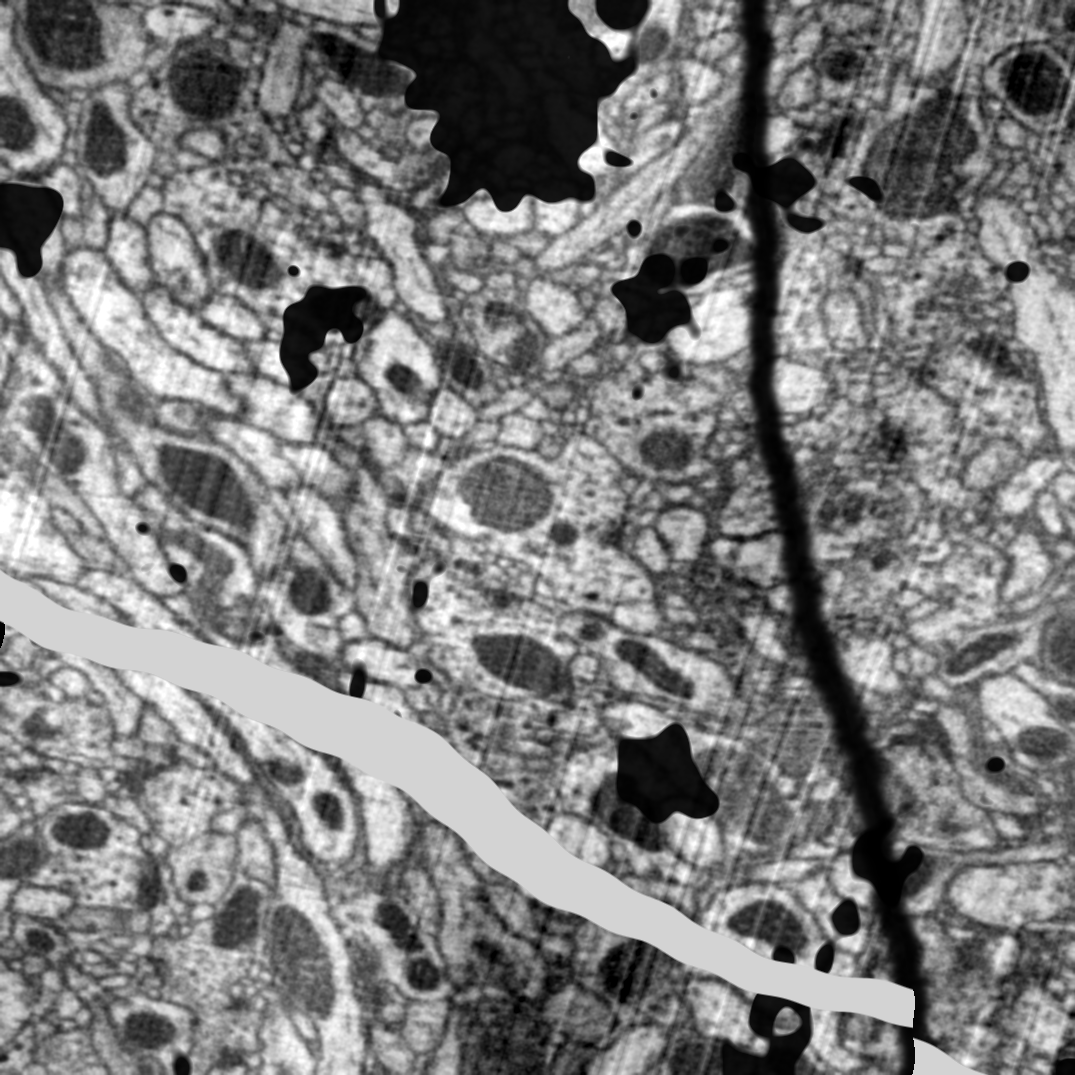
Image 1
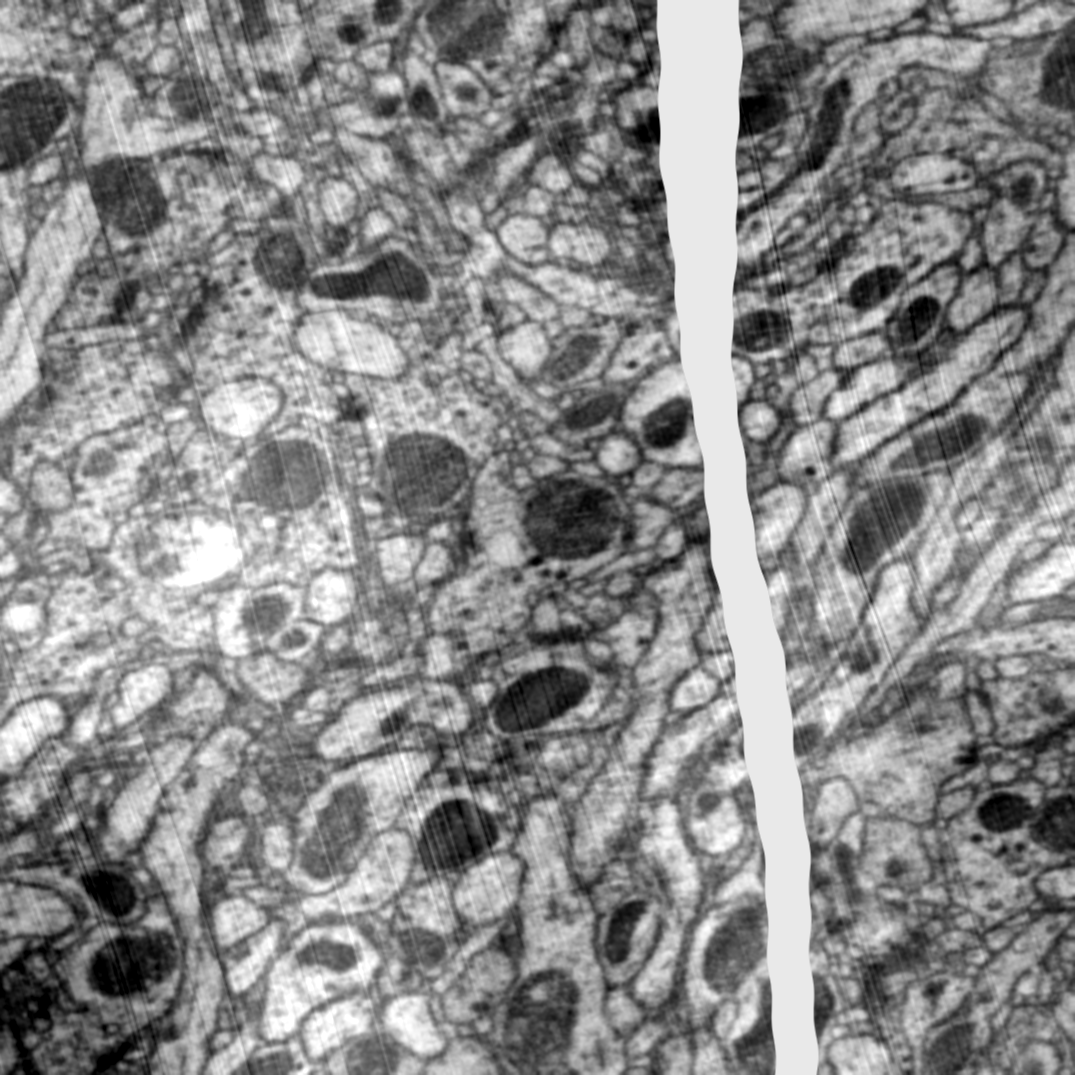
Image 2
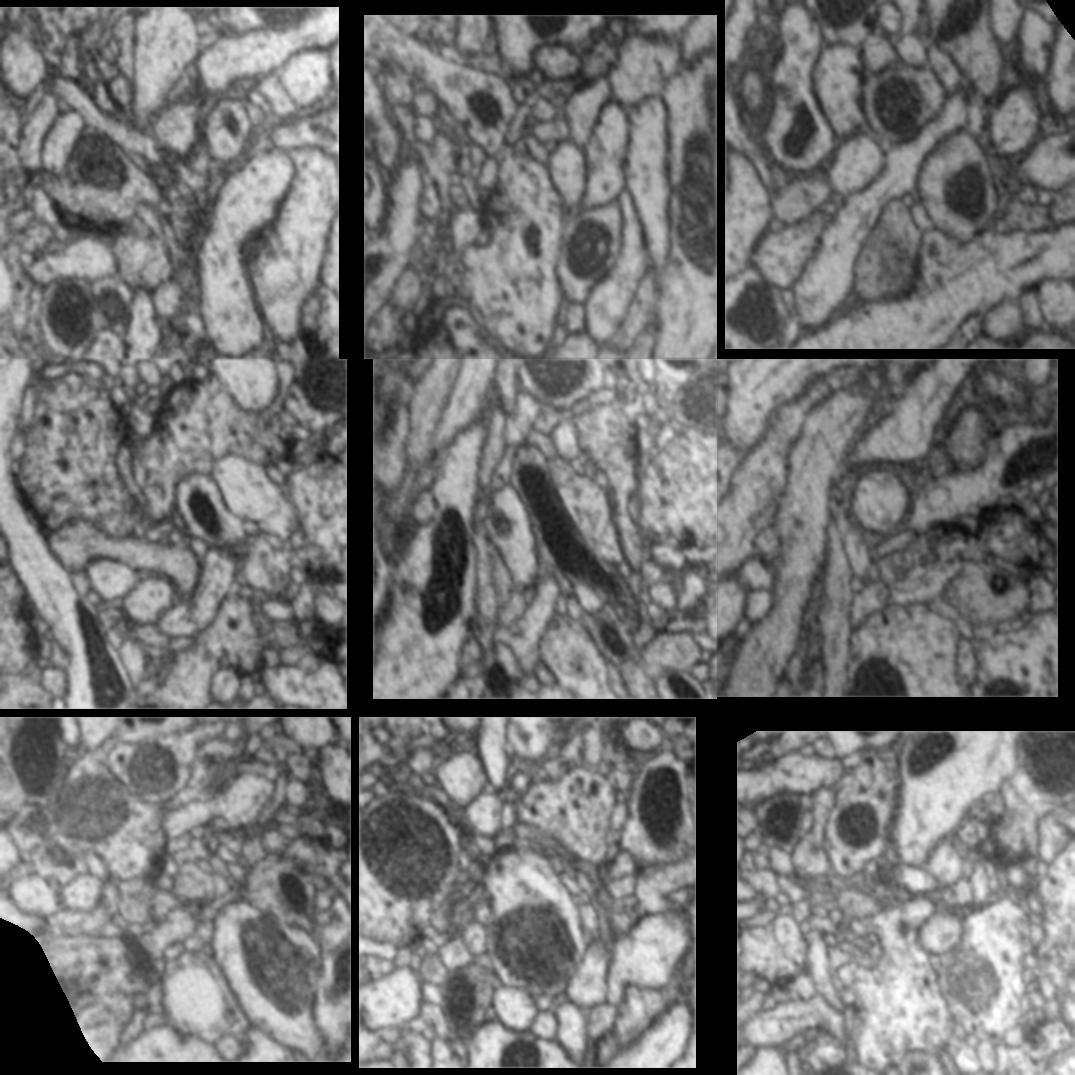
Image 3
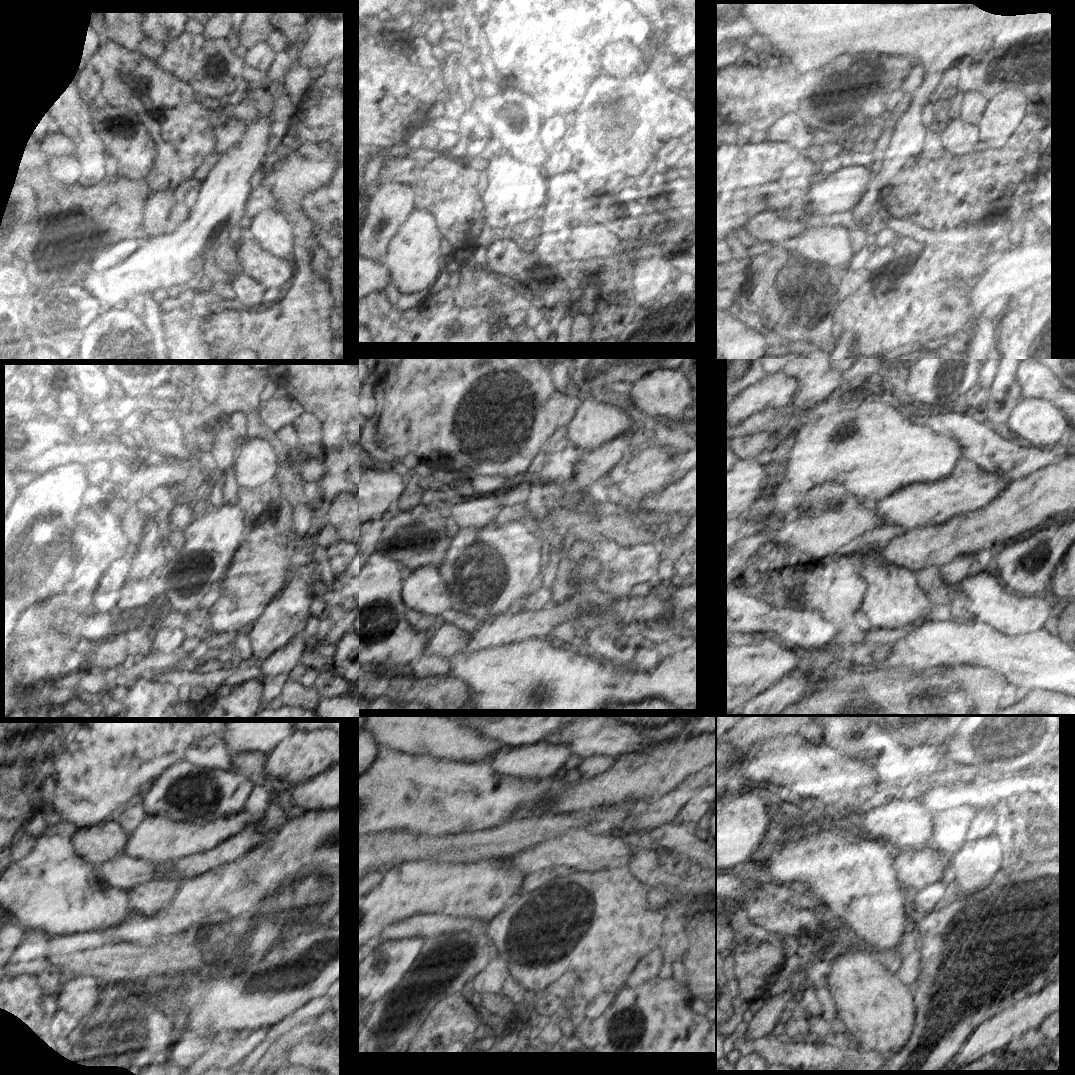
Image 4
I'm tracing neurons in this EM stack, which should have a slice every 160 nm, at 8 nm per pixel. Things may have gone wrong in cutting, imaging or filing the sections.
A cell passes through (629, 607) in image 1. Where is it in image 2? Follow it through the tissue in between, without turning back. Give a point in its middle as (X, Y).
(439, 650)

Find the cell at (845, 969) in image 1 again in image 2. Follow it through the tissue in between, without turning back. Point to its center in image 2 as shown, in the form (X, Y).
(220, 1067)

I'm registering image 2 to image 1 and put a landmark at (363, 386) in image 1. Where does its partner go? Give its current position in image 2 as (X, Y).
(753, 410)

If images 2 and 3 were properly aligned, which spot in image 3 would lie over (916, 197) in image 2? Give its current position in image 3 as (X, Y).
(474, 317)

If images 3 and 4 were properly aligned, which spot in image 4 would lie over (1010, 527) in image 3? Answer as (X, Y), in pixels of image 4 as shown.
(760, 961)

